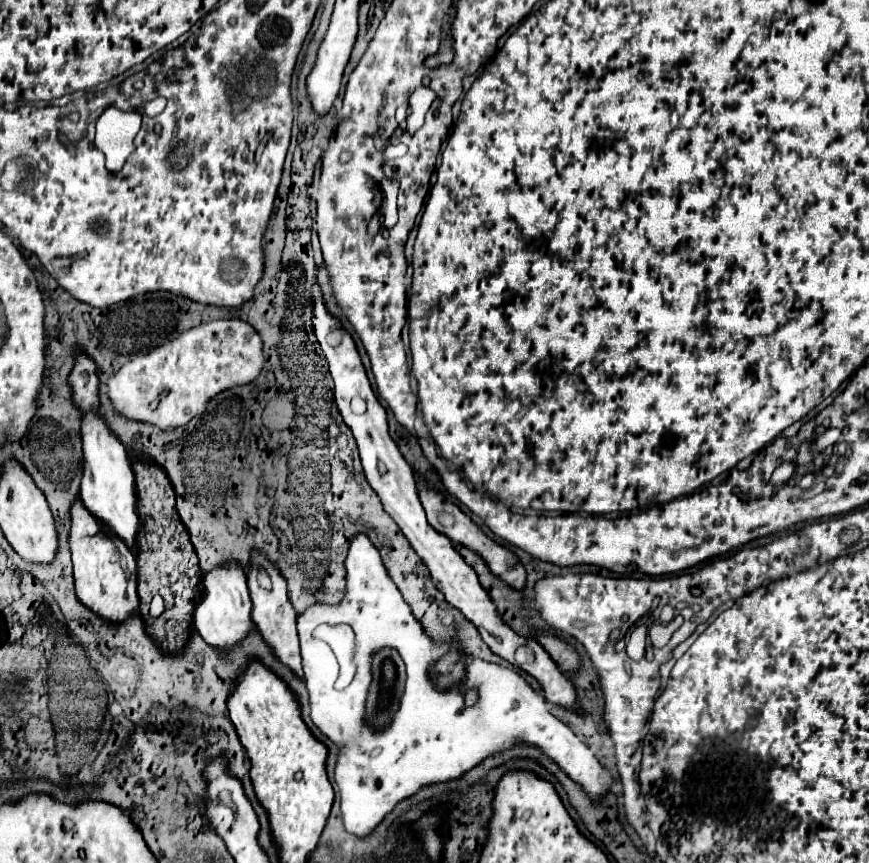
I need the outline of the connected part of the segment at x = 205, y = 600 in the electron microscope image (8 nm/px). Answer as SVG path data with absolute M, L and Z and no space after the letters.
M229 563L225 567L217 567L211 573L203 575L203 589L205 593L195 605L193 623L199 635L219 653L225 653L229 647L237 645L245 639L255 627L251 621L251 597L247 589L247 575L241 571L237 563Z

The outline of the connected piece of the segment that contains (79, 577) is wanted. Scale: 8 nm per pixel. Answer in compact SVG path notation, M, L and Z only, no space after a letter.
M75 501L71 509L71 555L73 555L73 579L77 599L97 617L111 625L119 625L139 611L137 595L137 561L129 547L115 535L105 533L101 523Z

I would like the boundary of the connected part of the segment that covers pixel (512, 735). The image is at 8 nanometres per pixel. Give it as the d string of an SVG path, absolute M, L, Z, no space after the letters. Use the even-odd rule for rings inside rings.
M357 535L351 541L345 567L347 591L343 601L339 605L317 603L309 607L303 615L297 615L297 629L311 705L309 717L313 725L339 747L335 783L341 793L341 813L347 833L367 839L399 801L413 797L427 785L459 779L487 757L505 753L515 745L539 747L541 753L557 763L567 777L581 785L593 803L615 791L615 777L611 771L601 767L589 747L581 743L563 721L547 711L545 699L535 693L517 671L501 665L489 665L481 659L465 655L465 687L477 691L477 705L463 707L463 691L457 687L451 691L435 689L435 683L429 681L427 669L439 657L443 657L449 647L459 649L459 645L457 641L431 641L387 575L379 551L365 535ZM321 623L345 623L355 631L357 675L343 691L335 691L333 687L339 673L335 657L331 651L321 649L321 645L317 645L313 639L313 629ZM385 647L395 649L401 655L407 683L399 699L399 709L391 715L391 723L381 729L373 729L363 717L373 679L371 659Z

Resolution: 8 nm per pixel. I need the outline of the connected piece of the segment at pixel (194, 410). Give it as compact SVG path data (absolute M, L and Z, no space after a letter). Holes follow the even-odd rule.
M229 319L229 321L209 321L205 325L193 327L185 333L181 333L177 339L159 345L157 349L151 349L147 355L135 357L127 361L109 381L107 381L107 395L113 403L113 409L131 421L141 421L147 425L153 425L161 431L185 427L193 417L199 417L207 411L209 401L237 385L249 385L253 383L261 369L263 369L265 357L263 357L263 343L259 333L245 321ZM159 399L157 405L153 401Z

